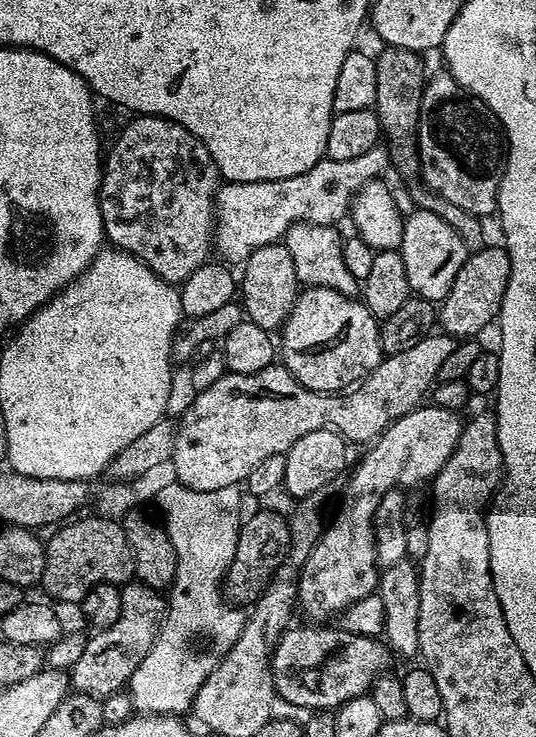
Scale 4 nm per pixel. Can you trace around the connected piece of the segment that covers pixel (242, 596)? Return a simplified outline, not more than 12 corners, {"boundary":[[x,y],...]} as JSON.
{"boundary":[[256,512],[240,525],[226,596],[248,606],[288,554],[289,521]]}

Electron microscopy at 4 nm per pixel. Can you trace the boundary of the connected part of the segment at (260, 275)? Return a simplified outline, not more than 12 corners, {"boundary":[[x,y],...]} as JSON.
{"boundary":[[282,242],[244,261],[245,317],[283,329],[302,291]]}

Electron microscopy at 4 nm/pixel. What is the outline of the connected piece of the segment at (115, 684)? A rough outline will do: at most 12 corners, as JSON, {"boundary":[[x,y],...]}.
{"boundary":[[139,582],[120,588],[114,626],[87,637],[70,684],[112,696],[150,654],[166,600]]}

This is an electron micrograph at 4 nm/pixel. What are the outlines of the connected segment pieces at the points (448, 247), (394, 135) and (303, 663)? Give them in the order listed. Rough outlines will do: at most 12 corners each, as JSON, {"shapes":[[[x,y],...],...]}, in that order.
{"shapes":[[[407,213],[398,249],[421,300],[447,298],[469,250],[450,222]],[[421,53],[375,57],[391,167],[420,176]],[[289,627],[272,652],[281,701],[335,710],[389,671],[383,639]]]}

